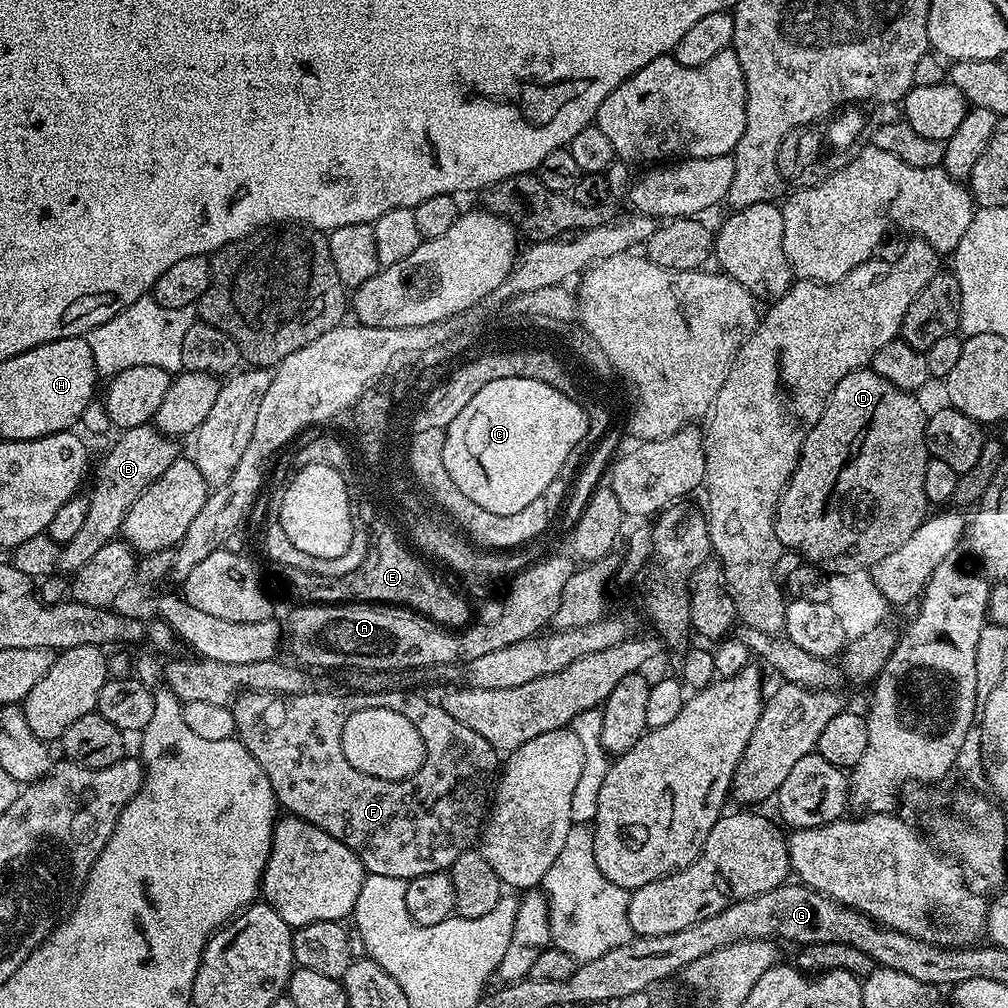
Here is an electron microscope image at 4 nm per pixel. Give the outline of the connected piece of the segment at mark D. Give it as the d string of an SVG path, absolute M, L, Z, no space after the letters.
M871 367L859 368L857 372L846 374L838 386L830 394L828 404L822 410L818 422L810 430L806 442L800 448L800 460L796 463L796 468L792 471L792 476L788 479L788 484L784 487L784 493L780 495L780 501L776 507L776 533L781 545L785 549L799 552L807 563L814 564L823 570L825 574L832 576L850 575L852 573L863 573L871 569L873 564L877 564L886 554L894 554L918 526L929 515L930 505L926 498L926 466L930 459L928 455L928 443L924 437L924 425L926 423L926 411L922 405L916 401L917 397L910 392L903 392L894 382L882 378Z

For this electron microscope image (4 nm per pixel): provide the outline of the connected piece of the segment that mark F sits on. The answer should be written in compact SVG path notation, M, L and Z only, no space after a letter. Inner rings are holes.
M319 690L303 692L297 696L281 696L274 692L244 692L238 699L232 701L230 707L236 723L236 736L246 746L246 750L250 750L250 754L254 754L254 758L258 762L258 766L262 766L266 778L270 778L270 786L276 795L277 805L285 813L302 818L306 822L326 830L326 834L338 838L338 842L342 842L347 848L354 850L354 854L362 862L367 875L386 874L386 878L402 878L409 881L418 878L422 874L434 874L435 872L451 869L452 864L458 858L458 854L469 851L477 843L482 825L486 819L486 809L490 804L490 789L493 787L494 777L498 772L498 760L496 764L498 752L495 748L492 748L490 742L482 738L482 735L476 734L474 730L470 730L469 727L456 722L439 703L430 704L426 699L415 696L412 692L408 692L403 696L402 693L396 691L381 690L371 694L348 694L352 696L339 696L336 692L319 692ZM378 704L392 706L394 710L398 710L398 714L406 714L410 720L414 720L416 722L416 734L422 742L422 760L420 760L418 768L410 774L400 776L400 778L374 778L374 776L362 774L356 768L352 768L348 758L346 758L346 750L344 750L344 714L352 714L356 708L378 706Z

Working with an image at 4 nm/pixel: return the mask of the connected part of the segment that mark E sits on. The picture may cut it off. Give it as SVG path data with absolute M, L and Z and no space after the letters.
M395 527L376 528L374 532L376 533L375 547L372 548L372 554L360 571L354 572L342 580L336 580L332 577L307 572L301 568L285 567L283 569L285 586L300 599L300 602L308 604L367 602L399 606L409 608L411 612L422 614L436 624L442 624L453 630L463 629L473 619L474 608L471 608L454 589L447 588L419 560L421 557L403 539L400 541L396 537L398 532Z

